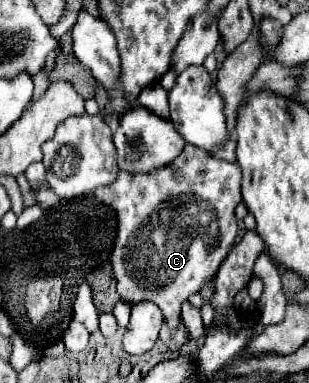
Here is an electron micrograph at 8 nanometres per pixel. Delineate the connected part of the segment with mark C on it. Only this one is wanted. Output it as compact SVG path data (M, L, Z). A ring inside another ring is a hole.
M187 145L181 155L165 165L165 169L153 169L153 173L117 173L111 185L95 191L97 201L109 205L117 219L117 237L109 261L117 279L117 293L125 303L155 303L165 315L171 331L181 325L181 305L189 301L193 293L199 293L209 283L231 251L237 237L235 207L243 201L241 197L241 167Z

